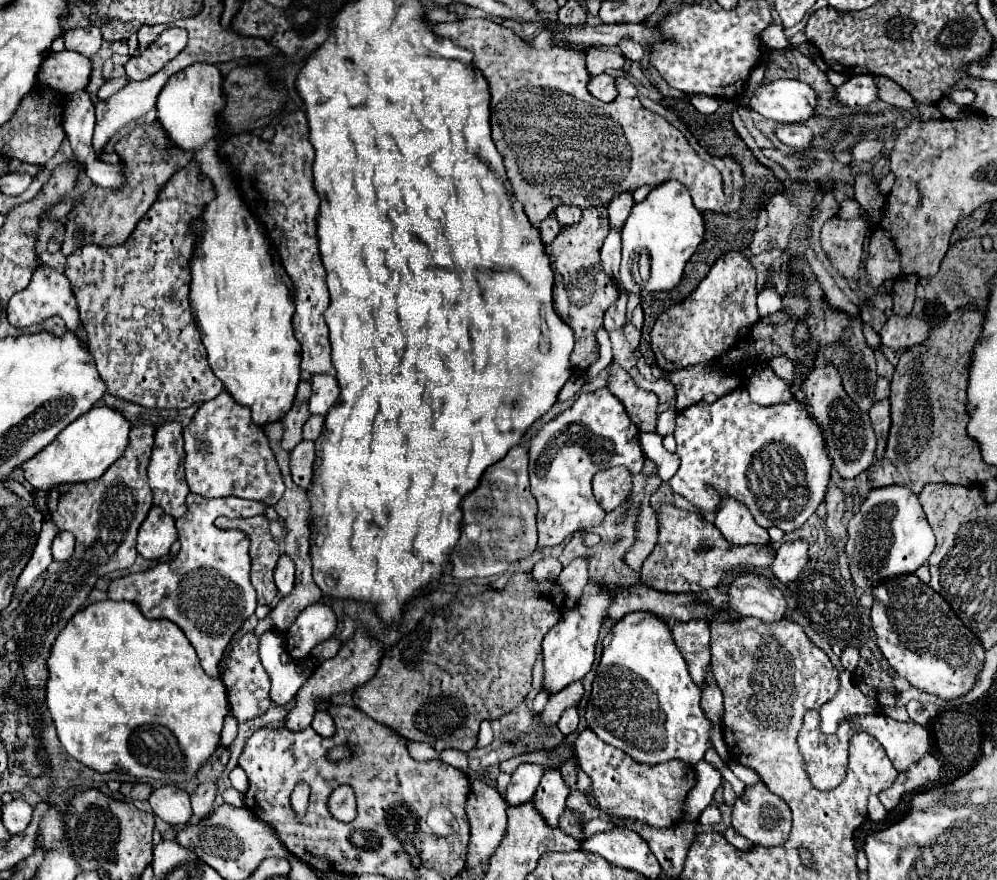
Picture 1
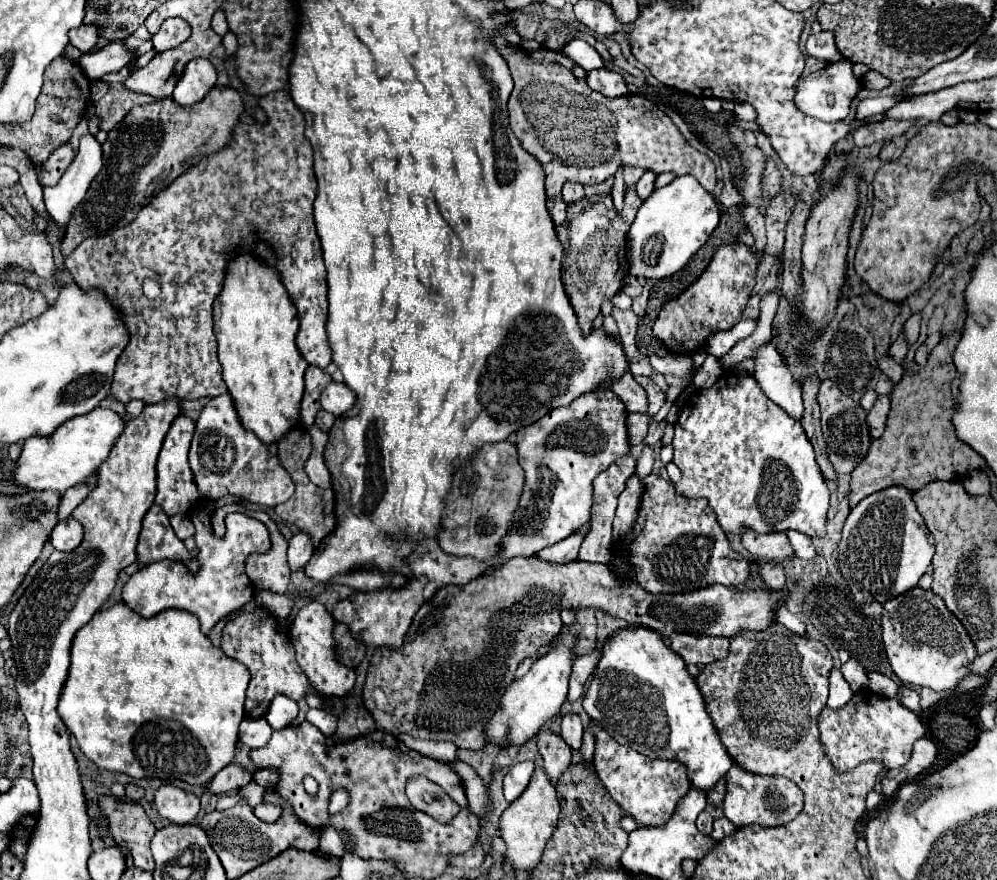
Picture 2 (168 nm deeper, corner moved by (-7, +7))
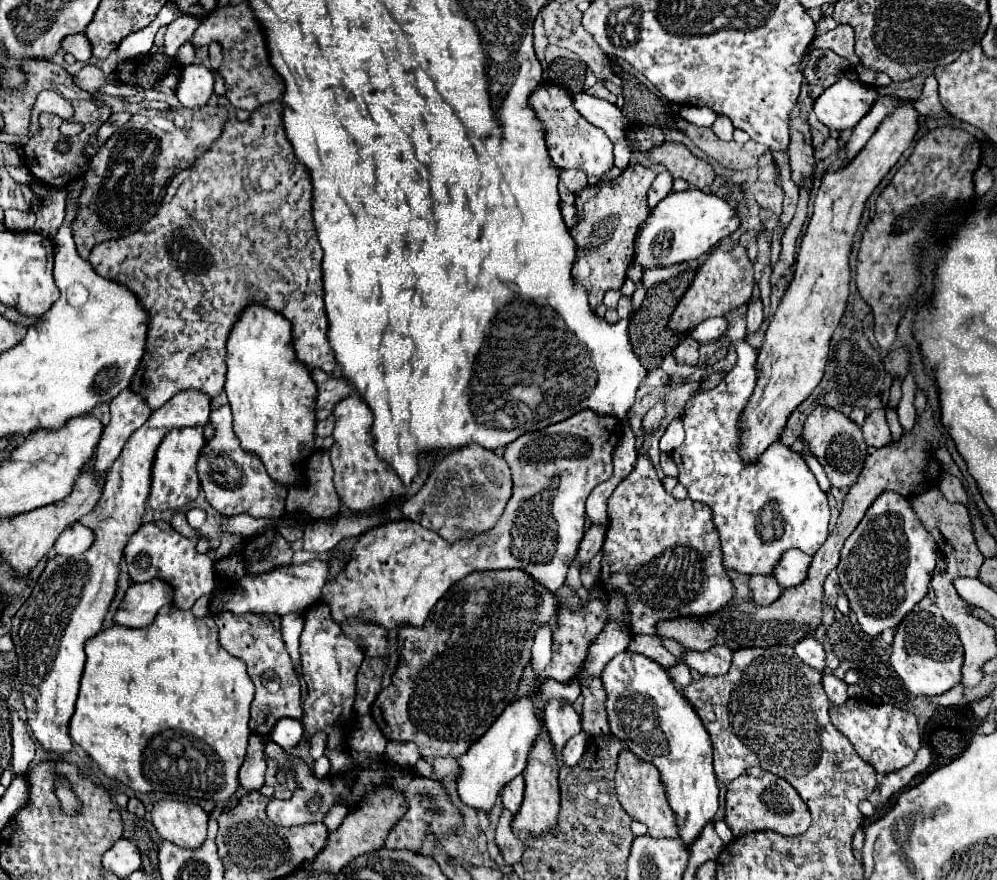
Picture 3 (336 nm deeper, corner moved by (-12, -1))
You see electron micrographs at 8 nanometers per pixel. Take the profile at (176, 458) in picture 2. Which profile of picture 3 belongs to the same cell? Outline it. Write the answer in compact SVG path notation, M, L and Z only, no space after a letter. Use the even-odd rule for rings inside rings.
M192 426L192 428L174 428L168 432L168 436L162 440L156 458L154 458L154 468L152 468L152 490L148 498L148 506L152 510L186 510L198 496L200 492L200 482L196 474L196 460L198 454L204 446L204 434L202 426Z

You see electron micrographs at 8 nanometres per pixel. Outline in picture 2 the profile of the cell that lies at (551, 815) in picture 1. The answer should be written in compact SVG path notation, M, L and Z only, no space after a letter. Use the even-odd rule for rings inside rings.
M551 728L539 734L537 748L543 758L543 768L549 774L551 782L555 784L555 780L559 780L559 776L563 774L563 768L571 764L571 748L567 748L561 736L555 734Z

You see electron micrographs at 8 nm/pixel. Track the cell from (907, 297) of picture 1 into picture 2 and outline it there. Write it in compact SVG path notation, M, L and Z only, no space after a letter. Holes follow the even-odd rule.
M901 334L889 348L889 356L897 362L897 364L903 364L905 356L907 356L907 344L905 344L905 336Z

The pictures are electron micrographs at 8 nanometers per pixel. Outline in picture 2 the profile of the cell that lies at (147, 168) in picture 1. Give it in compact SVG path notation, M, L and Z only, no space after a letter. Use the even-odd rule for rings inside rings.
M215 86L193 106L179 106L173 98L165 98L131 108L101 146L103 168L91 182L83 204L79 204L65 230L61 242L63 256L69 256L89 236L103 236L127 226L145 202L149 204L151 196L171 184L189 166L225 148L231 138L231 126L239 122L241 112L243 100L239 92L229 86Z

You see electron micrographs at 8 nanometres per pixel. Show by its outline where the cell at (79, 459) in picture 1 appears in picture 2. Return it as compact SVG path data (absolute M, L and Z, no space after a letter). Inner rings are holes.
M95 408L89 414L75 416L63 422L51 436L31 436L27 438L27 442L23 442L11 482L27 490L65 492L67 488L83 482L101 466L101 462L111 452L109 448L113 448L115 440L121 436L123 428L125 424L121 416L107 408Z

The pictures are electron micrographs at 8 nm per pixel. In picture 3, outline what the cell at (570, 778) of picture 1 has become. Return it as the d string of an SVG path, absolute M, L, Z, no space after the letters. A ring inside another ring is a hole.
M586 678L580 682L584 704L582 704L582 730L590 736L610 736L606 710L604 710L604 688L600 678Z

